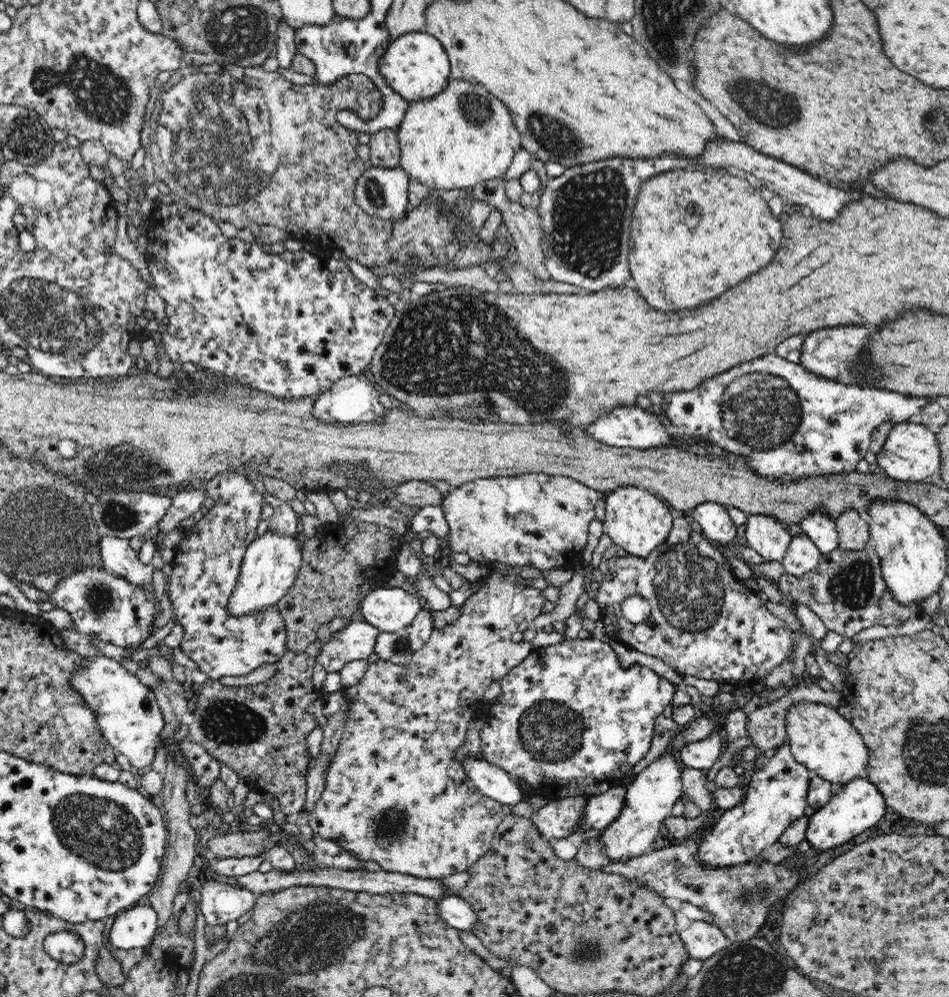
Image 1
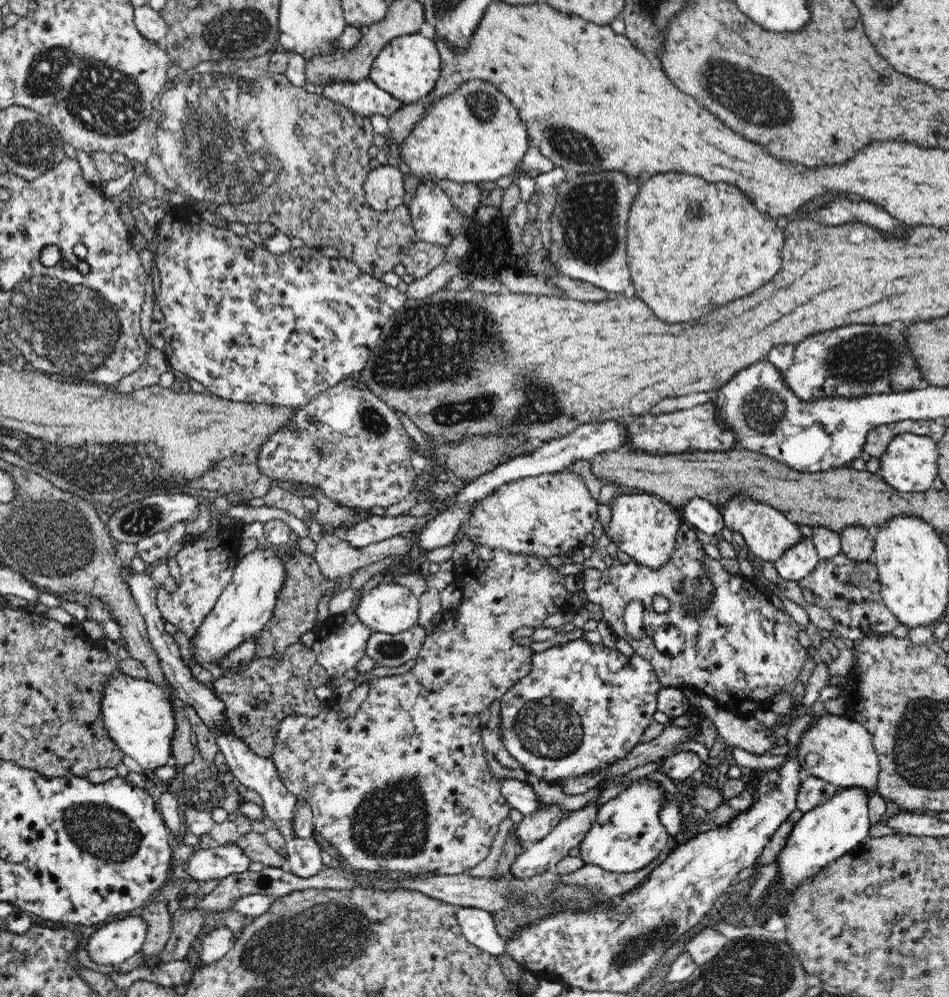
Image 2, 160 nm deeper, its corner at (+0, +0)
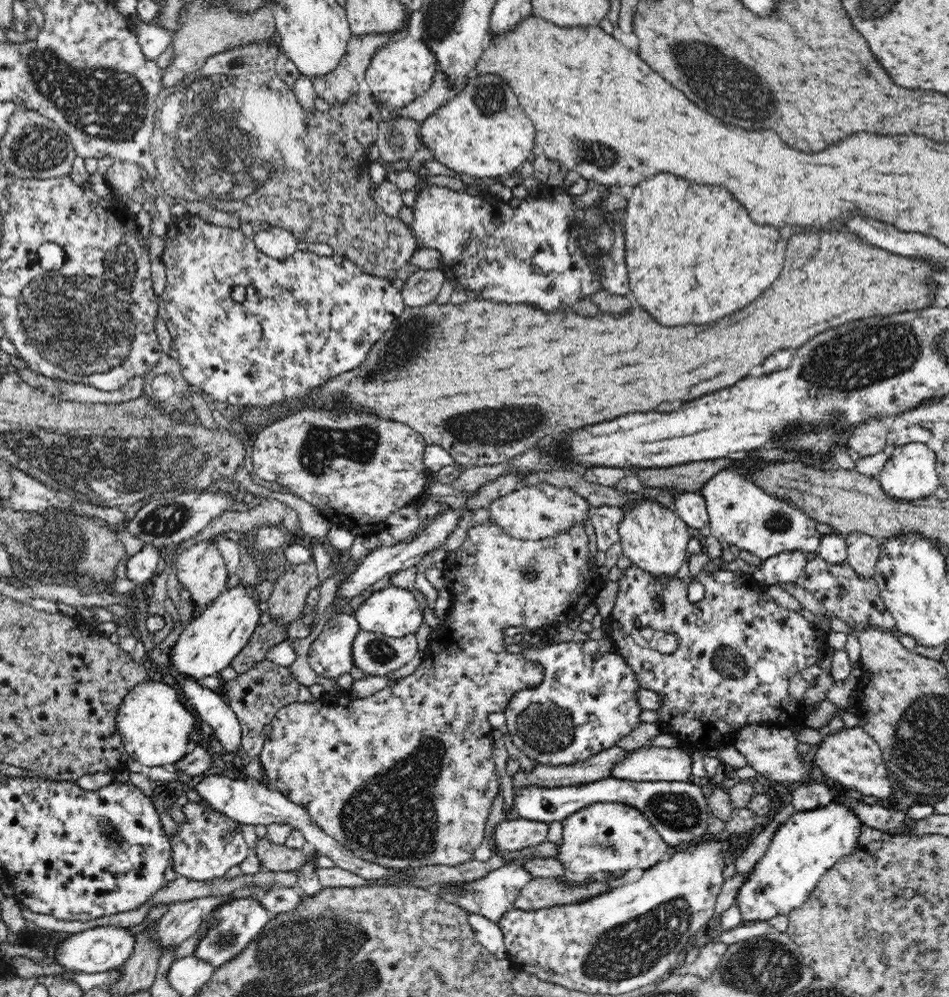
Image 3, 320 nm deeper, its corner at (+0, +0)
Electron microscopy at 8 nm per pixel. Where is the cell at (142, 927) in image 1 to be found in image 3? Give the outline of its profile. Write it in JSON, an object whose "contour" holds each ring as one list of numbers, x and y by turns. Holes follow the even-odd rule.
{"contour":[[97,926,79,933,72,933,54,948,53,962,64,970,96,974,106,972,122,965,132,954,135,938,127,928]]}

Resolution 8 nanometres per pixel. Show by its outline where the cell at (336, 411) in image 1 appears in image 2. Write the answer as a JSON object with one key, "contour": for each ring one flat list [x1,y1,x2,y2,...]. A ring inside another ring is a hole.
{"contour":[[351,377,294,409,288,424,280,430,274,430,264,440,256,463,263,475,279,481,281,485,300,483,307,486,309,491,322,491,326,498,340,506,370,512,374,507,386,509,410,494,418,475,410,463,413,448,414,441,396,416,396,411,372,394,368,385]]}

